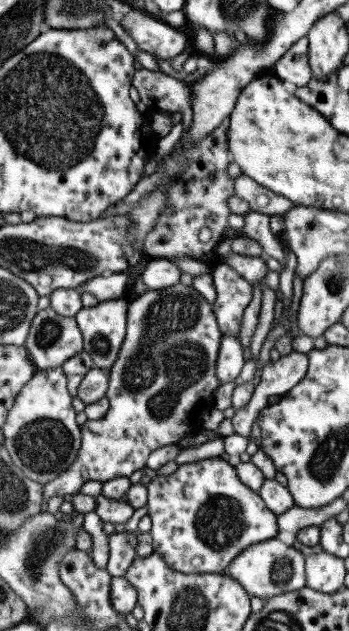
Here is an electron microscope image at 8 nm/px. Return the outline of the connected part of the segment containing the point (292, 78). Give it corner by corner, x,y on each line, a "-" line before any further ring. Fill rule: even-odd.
306,36
300,37
284,51
282,57
273,63
270,73
282,83
292,83
296,88
309,83
312,73
307,59

